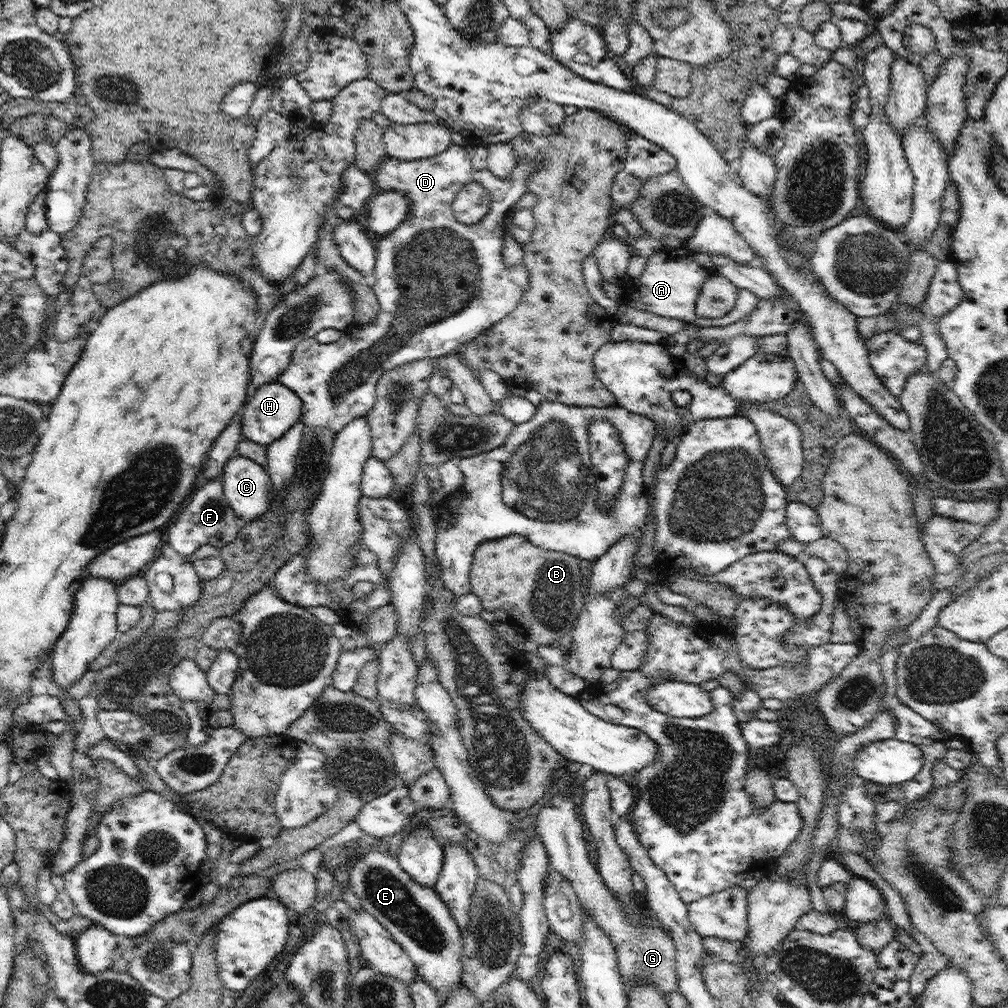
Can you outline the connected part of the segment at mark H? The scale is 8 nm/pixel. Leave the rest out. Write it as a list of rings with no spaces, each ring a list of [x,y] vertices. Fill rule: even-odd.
[[[280,381],[259,386],[251,390],[251,395],[244,405],[241,426],[243,436],[252,442],[269,445],[284,436],[289,428],[301,420],[302,407],[301,398]]]

